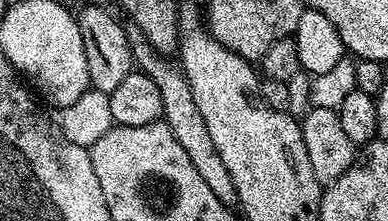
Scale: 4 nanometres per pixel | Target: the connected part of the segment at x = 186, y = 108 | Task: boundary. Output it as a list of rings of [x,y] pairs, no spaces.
[[[137,30],[130,32],[130,49],[137,71],[148,74],[148,78],[152,78],[152,82],[156,82],[157,88],[160,89],[162,120],[172,130],[172,138],[180,142],[184,154],[188,154],[192,166],[196,166],[196,174],[204,178],[208,190],[212,190],[212,194],[216,194],[220,202],[237,205],[238,191],[232,182],[232,174],[228,174],[228,166],[224,166],[220,150],[216,150],[216,142],[212,142],[212,134],[208,134],[208,126],[200,115],[200,109],[196,107],[196,98],[192,98],[192,86],[188,86],[188,78],[183,74],[181,67],[173,59],[160,55],[148,41],[142,39],[142,33]]]

